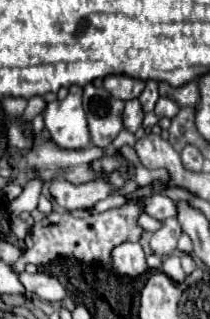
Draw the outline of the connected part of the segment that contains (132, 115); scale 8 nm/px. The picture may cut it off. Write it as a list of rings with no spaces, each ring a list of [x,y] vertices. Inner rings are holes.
[[[131,99],[125,103],[125,111],[123,111],[123,123],[125,123],[125,129],[129,129],[131,133],[135,133],[141,123],[143,123],[143,111],[141,111],[141,103],[139,99]]]

